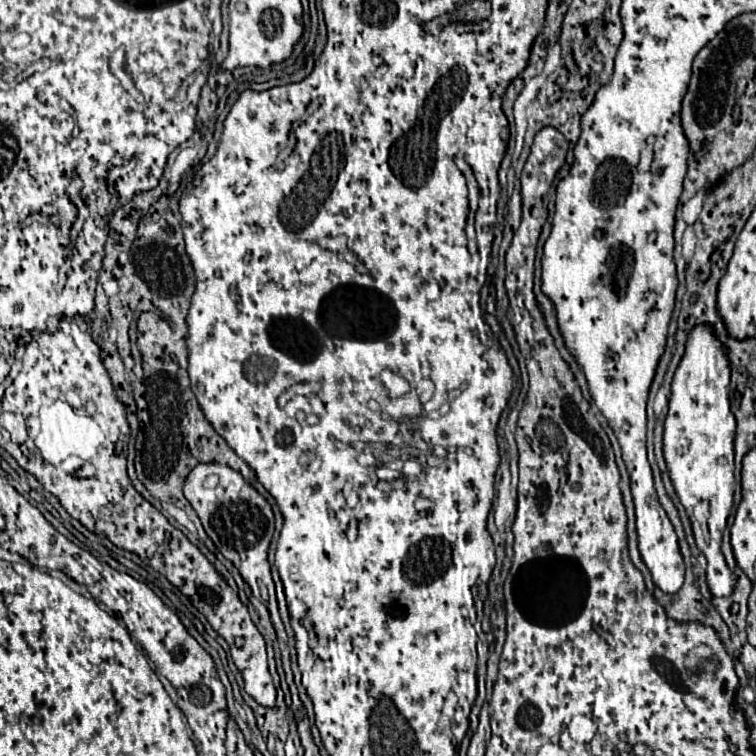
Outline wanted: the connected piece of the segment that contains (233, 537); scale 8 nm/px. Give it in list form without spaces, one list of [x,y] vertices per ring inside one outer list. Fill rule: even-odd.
[[[198,464],[186,478],[184,496],[190,502],[190,506],[196,510],[206,534],[212,538],[212,542],[222,552],[222,556],[228,558],[238,568],[238,572],[248,582],[253,595],[268,608],[278,636],[280,650],[284,652],[288,648],[288,638],[278,614],[274,582],[268,564],[268,548],[274,536],[274,514],[270,504],[262,494],[256,492],[254,486],[250,486],[242,478],[240,472],[222,464]]]

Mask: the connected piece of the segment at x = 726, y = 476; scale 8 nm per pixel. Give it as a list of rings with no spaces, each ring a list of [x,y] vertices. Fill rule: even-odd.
[[[698,326],[698,330],[690,332],[686,354],[672,380],[672,396],[670,396],[670,410],[664,422],[662,452],[672,486],[692,522],[696,546],[708,560],[706,582],[712,596],[730,596],[736,586],[736,578],[728,570],[724,556],[720,552],[722,530],[726,528],[726,518],[734,502],[735,486],[736,422],[734,414],[730,414],[728,384],[730,384],[730,364],[726,362],[726,350],[718,346],[718,342],[714,342],[710,326]]]

